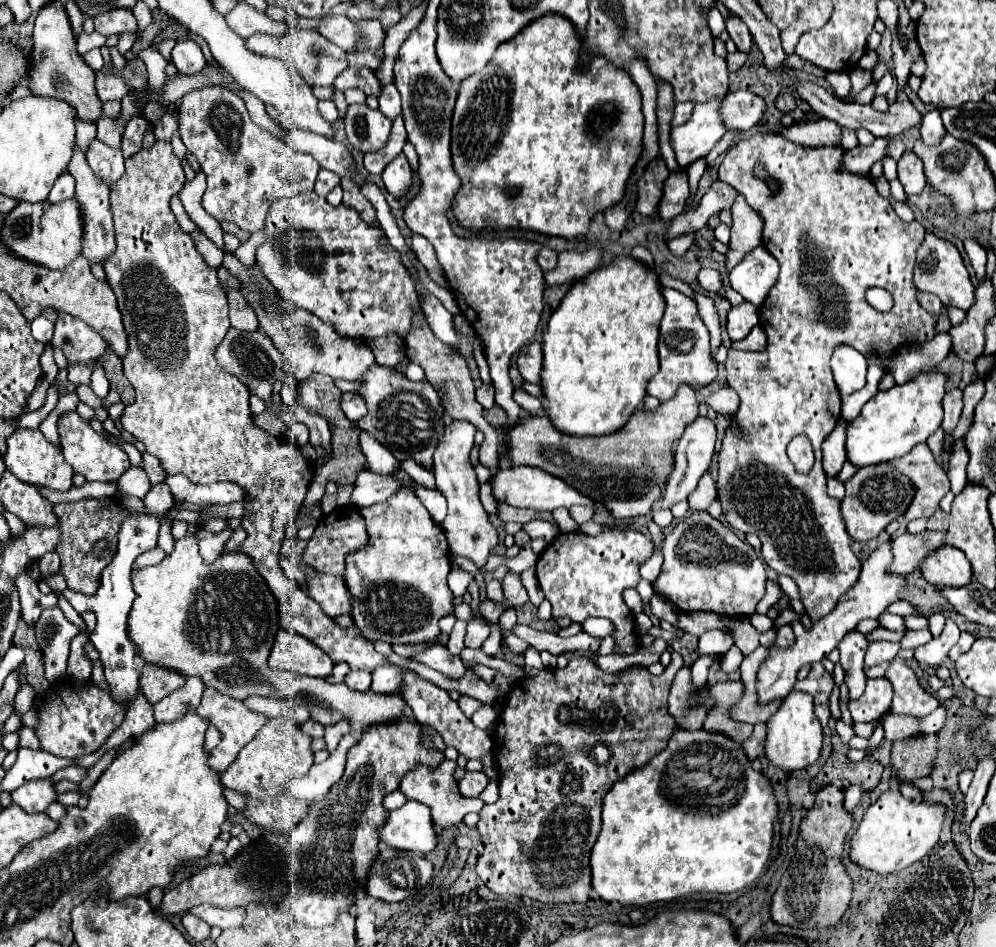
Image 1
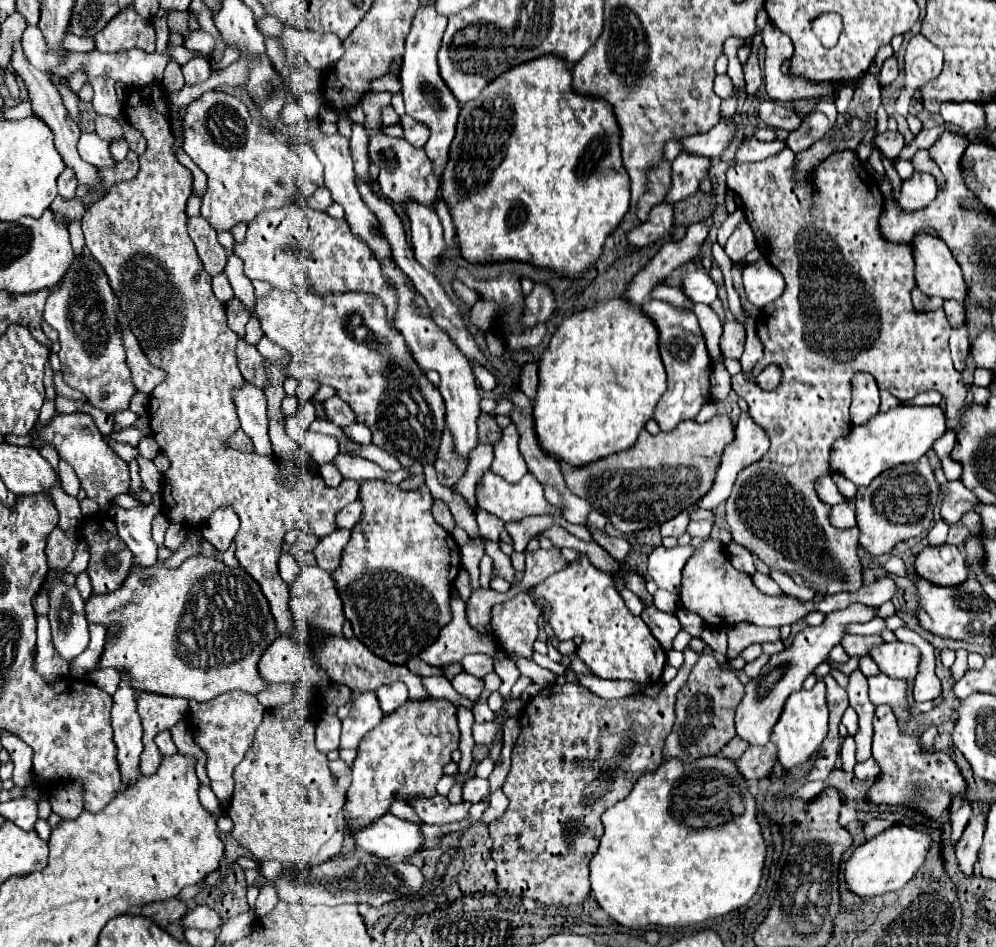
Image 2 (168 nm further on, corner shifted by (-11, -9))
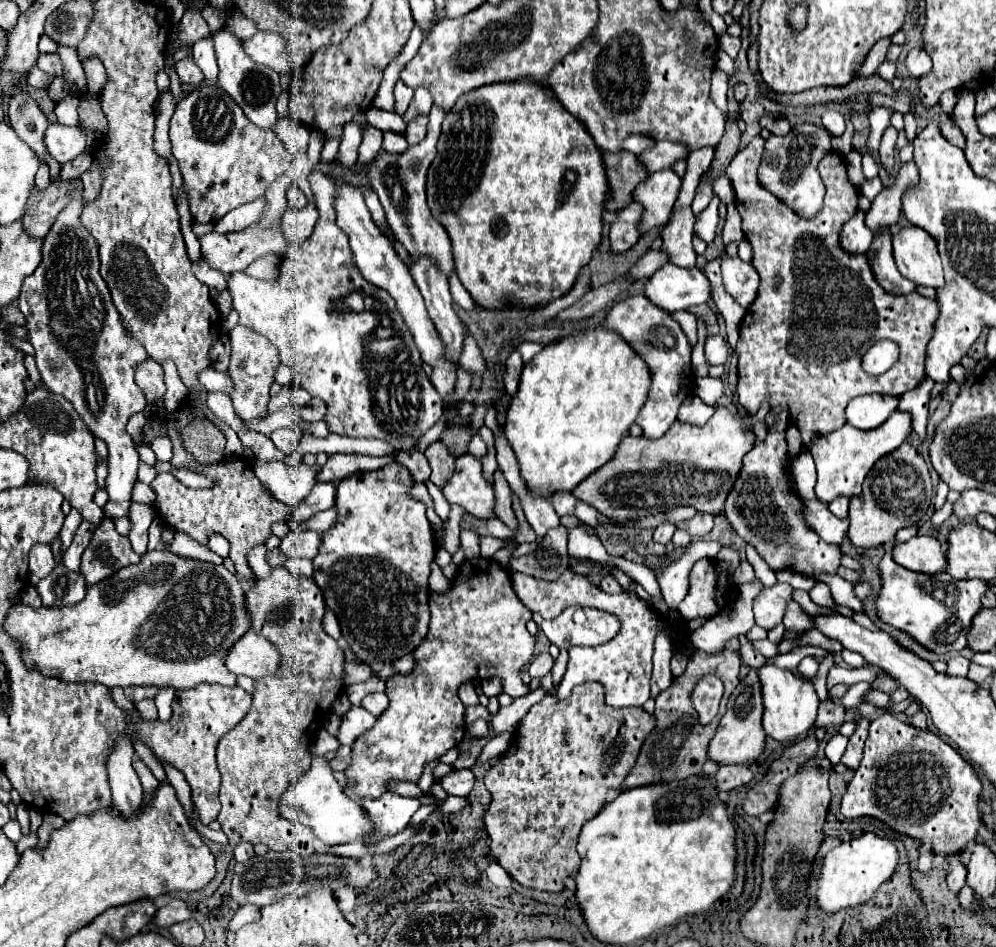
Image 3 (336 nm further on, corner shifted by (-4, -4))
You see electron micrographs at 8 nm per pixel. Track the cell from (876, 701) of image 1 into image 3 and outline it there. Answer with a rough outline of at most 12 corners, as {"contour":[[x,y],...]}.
{"contour":[[884,713],[840,813],[936,855],[980,829],[980,777]]}

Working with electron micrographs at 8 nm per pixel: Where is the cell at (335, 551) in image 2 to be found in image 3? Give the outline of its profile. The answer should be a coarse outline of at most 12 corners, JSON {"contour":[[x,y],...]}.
{"contour":[[290,531],[280,549],[286,557],[314,559],[322,543],[316,531]]}

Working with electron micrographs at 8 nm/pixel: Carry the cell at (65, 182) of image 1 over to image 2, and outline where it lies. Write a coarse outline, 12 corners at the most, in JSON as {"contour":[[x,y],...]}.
{"contour":[[71,168],[63,170],[57,180],[59,194],[73,198],[77,192],[77,178]]}

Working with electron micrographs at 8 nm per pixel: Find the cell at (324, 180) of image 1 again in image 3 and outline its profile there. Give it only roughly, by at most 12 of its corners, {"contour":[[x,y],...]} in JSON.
{"contour":[[298,187],[286,193],[288,209],[302,211],[308,203]]}

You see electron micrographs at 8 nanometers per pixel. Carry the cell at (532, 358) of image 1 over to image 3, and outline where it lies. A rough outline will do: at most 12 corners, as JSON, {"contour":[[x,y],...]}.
{"contour":[[512,351],[506,359],[504,387],[516,395],[522,367],[520,353]]}

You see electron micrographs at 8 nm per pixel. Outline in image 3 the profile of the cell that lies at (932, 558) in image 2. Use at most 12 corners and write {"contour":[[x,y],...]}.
{"contour":[[930,535],[894,541],[898,565],[926,575],[946,569],[944,549]]}

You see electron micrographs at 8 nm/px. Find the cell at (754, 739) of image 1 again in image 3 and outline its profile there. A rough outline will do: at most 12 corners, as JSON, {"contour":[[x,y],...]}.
{"contour":[[722,765],[718,791],[732,791],[754,777],[750,765]]}

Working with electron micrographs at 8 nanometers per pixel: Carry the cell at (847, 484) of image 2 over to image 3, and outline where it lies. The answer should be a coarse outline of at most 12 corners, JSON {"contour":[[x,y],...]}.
{"contour":[[838,497],[828,505],[836,517],[848,517],[848,499]]}

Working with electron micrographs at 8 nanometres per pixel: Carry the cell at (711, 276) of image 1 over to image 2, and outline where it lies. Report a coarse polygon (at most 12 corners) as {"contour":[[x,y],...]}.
{"contour":[[703,270],[687,274],[683,282],[691,302],[711,304],[717,286]]}

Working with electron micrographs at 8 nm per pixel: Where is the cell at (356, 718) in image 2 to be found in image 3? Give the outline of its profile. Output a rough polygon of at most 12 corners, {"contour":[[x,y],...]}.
{"contour":[[352,707],[342,719],[338,741],[352,745],[376,717]]}

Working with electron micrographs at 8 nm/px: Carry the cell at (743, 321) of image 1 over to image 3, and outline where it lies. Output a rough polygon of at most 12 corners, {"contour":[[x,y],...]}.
{"contour":[[716,335],[704,341],[708,365],[728,359],[728,343]]}

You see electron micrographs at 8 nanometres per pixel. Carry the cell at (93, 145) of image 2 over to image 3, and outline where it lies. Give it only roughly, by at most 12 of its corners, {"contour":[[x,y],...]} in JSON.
{"contour":[[50,123],[44,145],[58,163],[86,151],[80,127]]}

